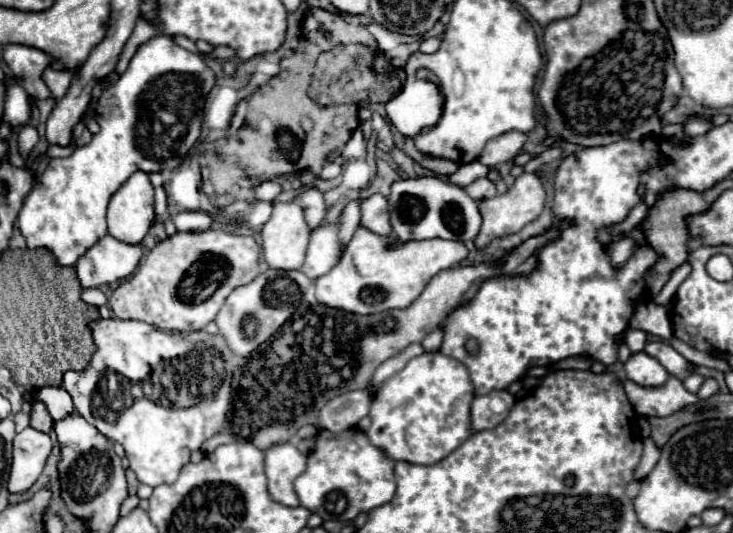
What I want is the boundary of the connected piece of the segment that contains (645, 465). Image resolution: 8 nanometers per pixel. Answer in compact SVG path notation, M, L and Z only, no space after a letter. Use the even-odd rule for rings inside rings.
M650 437L643 439L642 443L642 461L640 461L640 465L638 465L636 473L634 473L634 479L644 479L660 459L660 449L656 447L656 443Z

